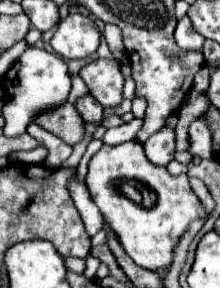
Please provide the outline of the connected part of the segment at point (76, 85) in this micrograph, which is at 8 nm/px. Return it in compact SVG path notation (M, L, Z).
M79 75L71 77L71 91L68 96L68 102L75 104L75 101L86 94L89 93L88 87L85 85L85 82L79 77Z

